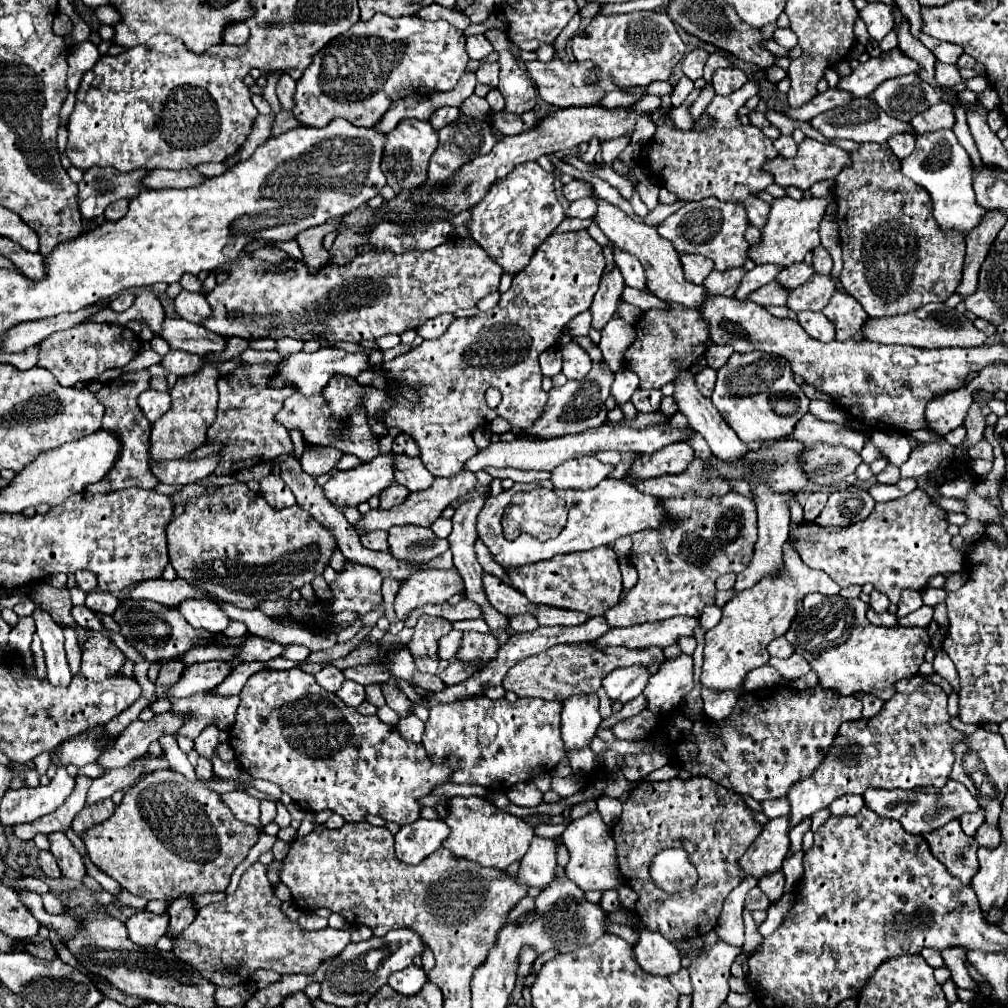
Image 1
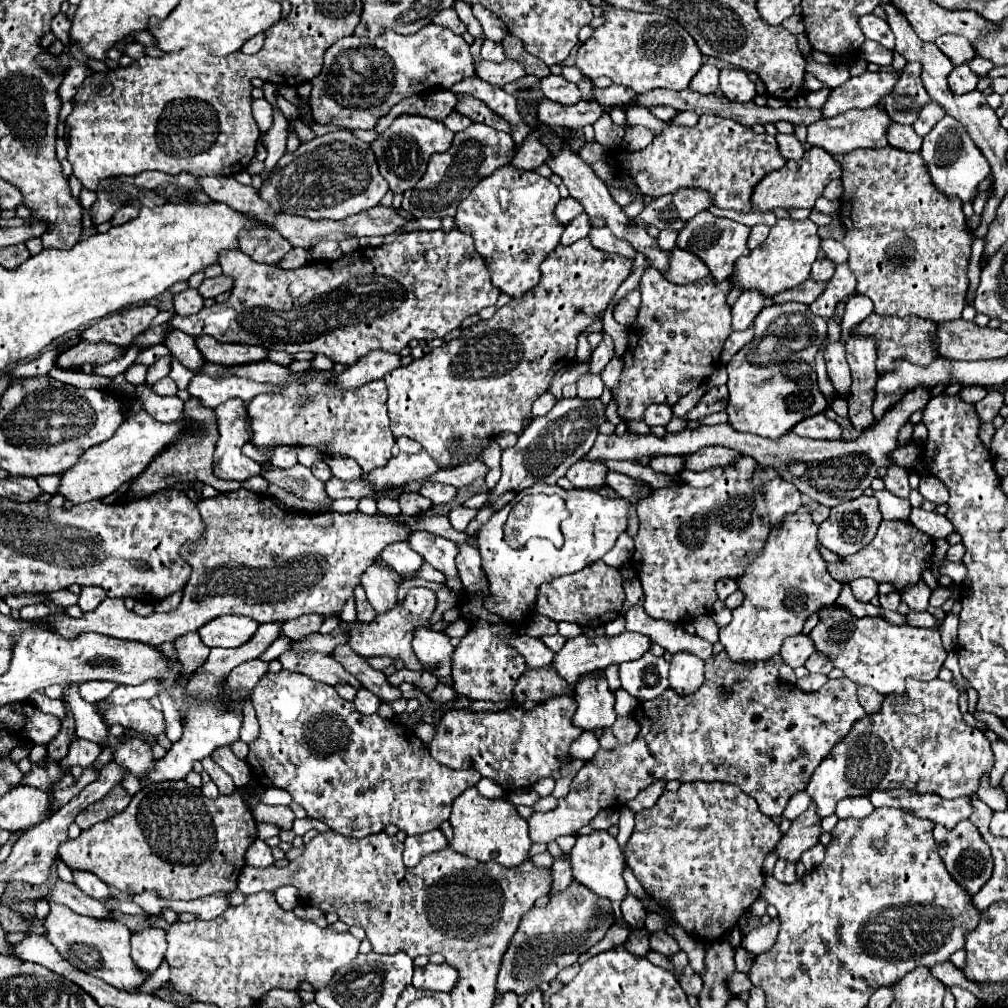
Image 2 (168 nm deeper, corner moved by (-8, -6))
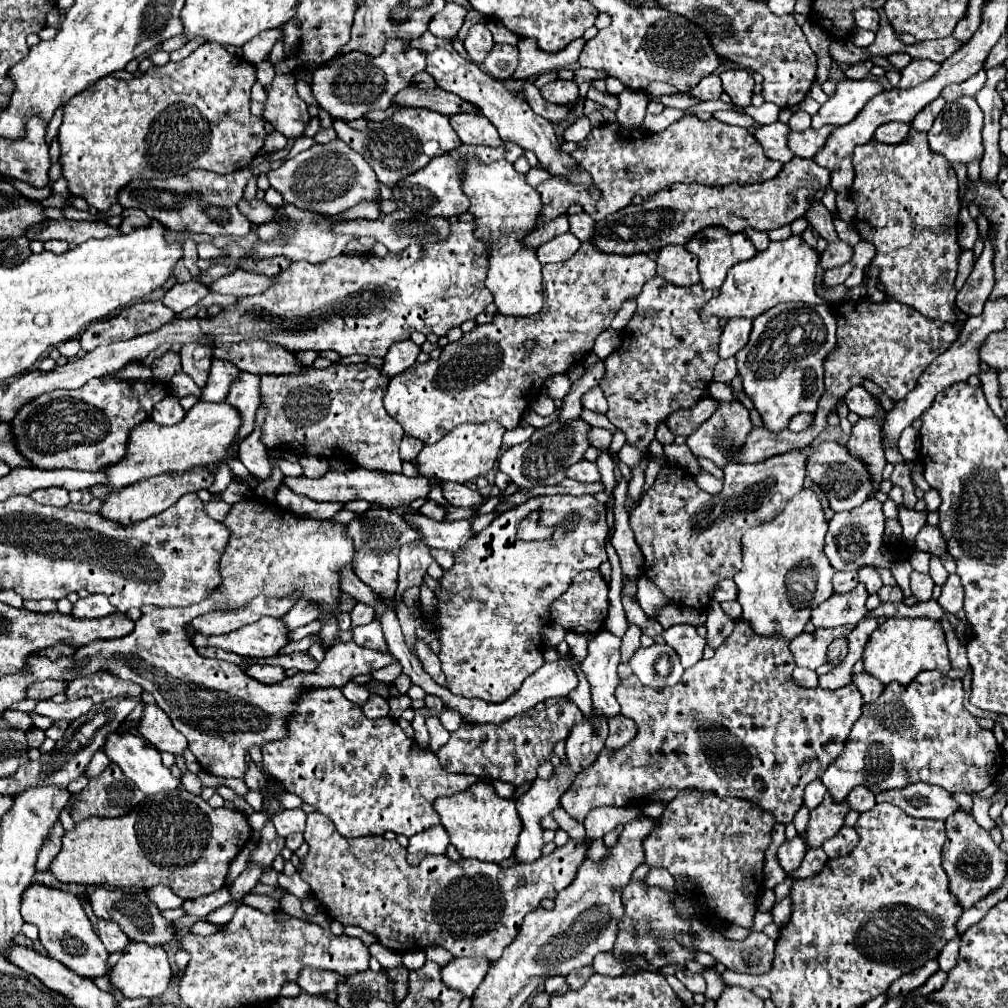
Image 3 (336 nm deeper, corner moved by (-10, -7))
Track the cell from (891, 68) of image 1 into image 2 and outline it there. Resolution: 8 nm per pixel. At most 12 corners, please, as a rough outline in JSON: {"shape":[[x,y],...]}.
{"shape":[[864,72],[832,88],[822,118],[870,108],[898,72]]}

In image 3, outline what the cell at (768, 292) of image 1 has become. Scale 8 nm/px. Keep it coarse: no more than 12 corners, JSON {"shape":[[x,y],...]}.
{"shape":[[850,263],[822,275],[826,289],[842,285],[852,271]]}

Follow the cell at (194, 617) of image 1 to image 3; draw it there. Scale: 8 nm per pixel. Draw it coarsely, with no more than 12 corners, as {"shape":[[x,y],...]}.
{"shape":[[264,617],[232,633],[196,635],[194,647],[274,657],[286,645],[280,619]]}

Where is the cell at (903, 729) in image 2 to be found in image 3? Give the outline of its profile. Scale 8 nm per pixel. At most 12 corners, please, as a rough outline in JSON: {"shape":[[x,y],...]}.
{"shape":[[960,679],[862,707],[820,779],[842,803],[918,781],[984,791],[1004,757]]}

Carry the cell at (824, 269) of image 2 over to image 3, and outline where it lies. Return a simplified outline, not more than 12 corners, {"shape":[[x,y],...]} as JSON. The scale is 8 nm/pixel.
{"shape":[[844,241],[830,243],[820,255],[822,269],[848,263],[852,247]]}

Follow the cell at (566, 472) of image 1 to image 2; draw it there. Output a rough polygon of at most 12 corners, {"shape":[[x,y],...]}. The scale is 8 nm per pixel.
{"shape":[[580,460],[566,478],[576,488],[602,488],[608,468]]}

